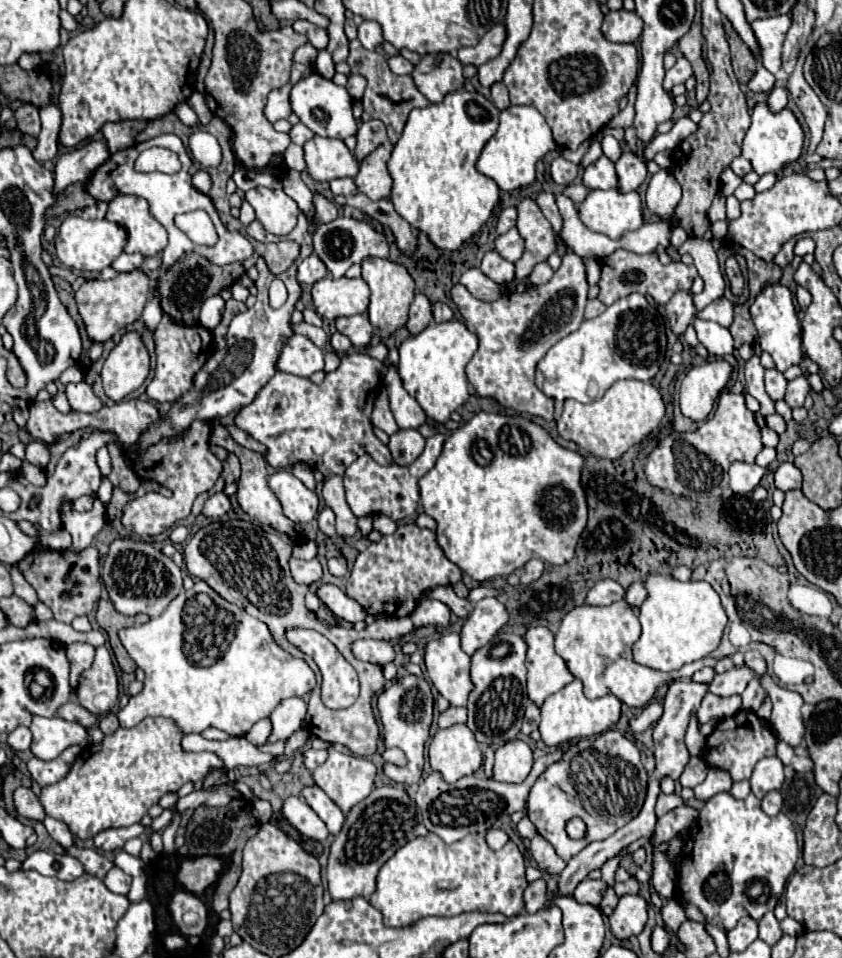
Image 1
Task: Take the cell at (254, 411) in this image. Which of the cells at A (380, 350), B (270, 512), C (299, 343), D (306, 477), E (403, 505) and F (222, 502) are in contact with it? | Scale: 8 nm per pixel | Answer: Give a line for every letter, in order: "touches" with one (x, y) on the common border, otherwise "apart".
A: touches (373, 357)
B: touches (265, 458)
C: touches (293, 374)
D: touches (304, 463)
E: touches (371, 458)
F: apart

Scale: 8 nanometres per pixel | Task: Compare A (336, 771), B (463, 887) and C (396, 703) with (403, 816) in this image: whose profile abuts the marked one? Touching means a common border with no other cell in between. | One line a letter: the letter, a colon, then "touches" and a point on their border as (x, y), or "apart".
A: touches (362, 800)
B: touches (389, 858)
C: touches (399, 783)

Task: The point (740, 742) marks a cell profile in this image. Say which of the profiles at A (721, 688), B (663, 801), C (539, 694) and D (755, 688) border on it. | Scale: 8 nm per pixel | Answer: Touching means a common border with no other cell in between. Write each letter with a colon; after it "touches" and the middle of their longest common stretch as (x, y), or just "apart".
A: apart
B: apart
C: apart
D: touches (750, 710)

